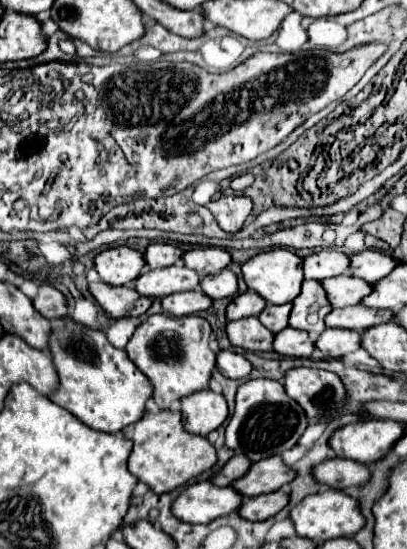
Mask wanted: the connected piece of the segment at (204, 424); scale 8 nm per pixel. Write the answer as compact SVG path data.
M203 389L181 399L181 415L185 431L205 437L227 419L229 411L223 395Z

